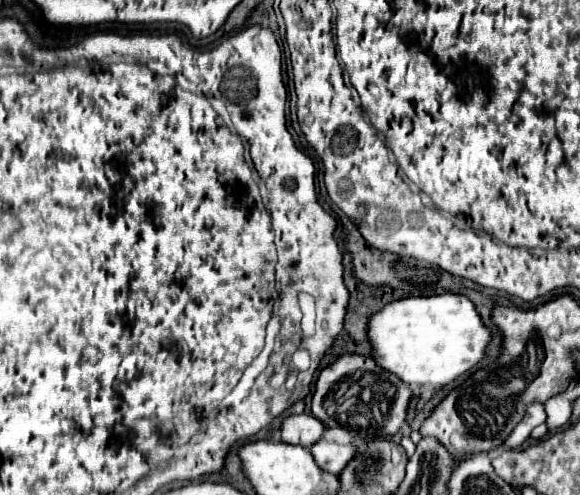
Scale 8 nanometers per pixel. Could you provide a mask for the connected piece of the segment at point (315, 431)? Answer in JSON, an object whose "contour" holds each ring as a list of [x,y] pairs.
{"contour":[[[308,414],[290,416],[282,424],[282,440],[288,444],[300,444],[304,448],[310,448],[314,442],[318,442],[326,432],[326,426]]]}

